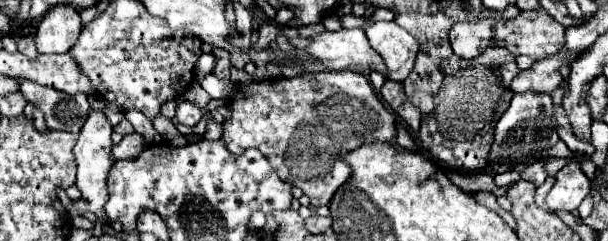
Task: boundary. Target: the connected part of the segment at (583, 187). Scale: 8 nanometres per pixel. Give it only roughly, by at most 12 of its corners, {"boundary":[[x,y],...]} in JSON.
{"boundary":[[571,159],[555,175],[545,201],[551,211],[575,211],[591,181]]}

